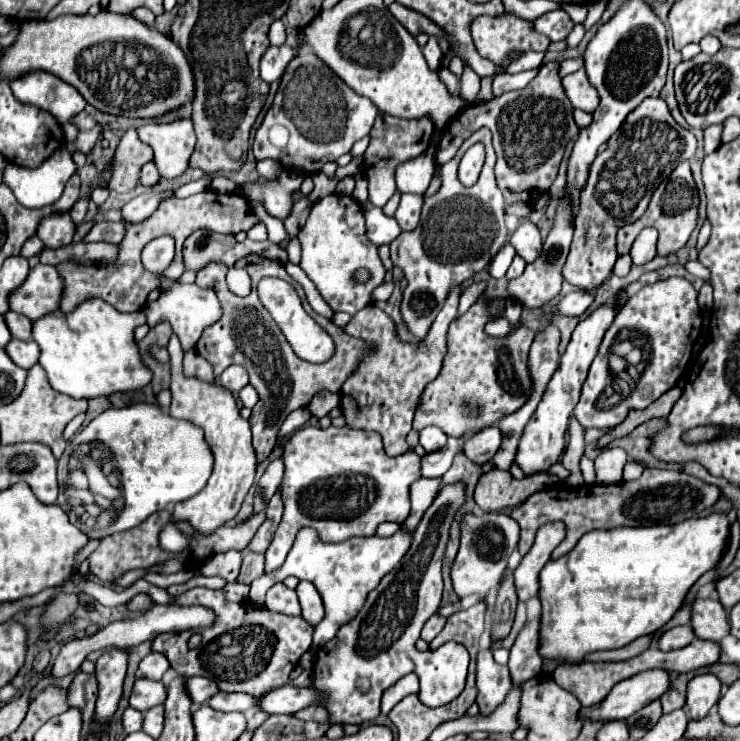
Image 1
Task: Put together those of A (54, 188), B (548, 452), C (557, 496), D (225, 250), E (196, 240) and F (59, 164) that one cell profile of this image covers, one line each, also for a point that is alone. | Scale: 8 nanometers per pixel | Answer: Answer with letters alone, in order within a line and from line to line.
A F
B
C
D E

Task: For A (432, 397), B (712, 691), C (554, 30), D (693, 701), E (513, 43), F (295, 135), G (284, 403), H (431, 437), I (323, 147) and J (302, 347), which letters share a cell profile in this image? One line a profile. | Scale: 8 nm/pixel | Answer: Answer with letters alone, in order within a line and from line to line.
A
B D
C
E
F I
G
H
J

